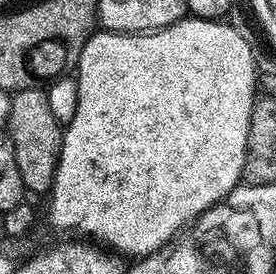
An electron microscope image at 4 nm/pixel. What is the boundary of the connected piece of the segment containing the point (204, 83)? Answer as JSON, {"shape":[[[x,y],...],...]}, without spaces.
{"shape":[[[183,17],[170,27],[153,33],[123,33],[121,31],[95,30],[84,45],[76,64],[78,100],[72,109],[74,115],[62,132],[62,148],[58,168],[54,174],[54,185],[48,192],[50,215],[58,227],[79,227],[86,235],[107,243],[119,256],[141,257],[162,250],[183,227],[194,222],[209,207],[222,202],[241,180],[244,165],[243,136],[246,129],[246,113],[249,111],[249,96],[256,89],[254,83],[254,55],[246,39],[226,21],[217,19],[195,19]]]}

